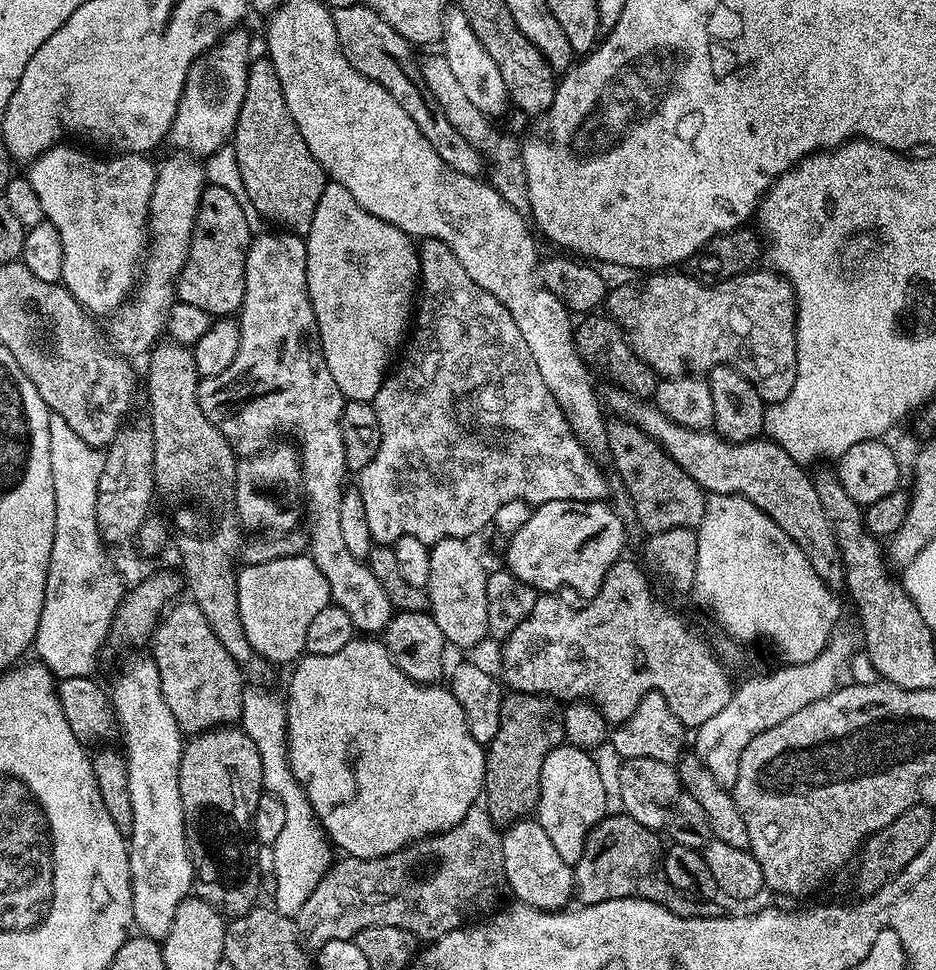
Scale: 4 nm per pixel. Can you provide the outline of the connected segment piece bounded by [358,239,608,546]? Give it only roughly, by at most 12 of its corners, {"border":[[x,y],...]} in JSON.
{"border":[[421,239],[373,541],[604,500],[510,310]]}

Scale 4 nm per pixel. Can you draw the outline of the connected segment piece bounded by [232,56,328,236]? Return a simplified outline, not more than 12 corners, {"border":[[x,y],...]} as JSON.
{"border":[[266,56],[232,147],[257,215],[307,235],[321,164]]}

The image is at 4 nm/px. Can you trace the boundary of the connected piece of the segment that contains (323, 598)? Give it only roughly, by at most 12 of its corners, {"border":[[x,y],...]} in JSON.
{"border":[[308,554],[244,564],[238,614],[273,666],[305,655],[332,599]]}

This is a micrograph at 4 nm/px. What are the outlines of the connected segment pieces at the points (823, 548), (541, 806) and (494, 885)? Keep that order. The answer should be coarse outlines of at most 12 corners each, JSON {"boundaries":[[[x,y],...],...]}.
{"boundaries":[[[615,386],[602,400],[698,482],[744,496],[824,584],[844,559],[816,481],[767,438],[732,444]],[[567,742],[542,762],[535,819],[575,866],[609,815],[593,753]],[[501,829],[345,855],[294,919],[318,950],[363,928],[431,942],[505,891]]]}

